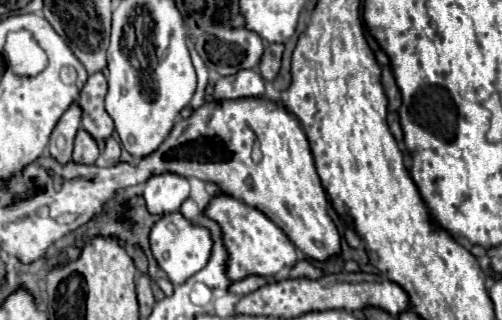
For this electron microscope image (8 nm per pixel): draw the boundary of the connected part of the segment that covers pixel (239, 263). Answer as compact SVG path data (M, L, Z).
M218 194L210 198L210 202L204 208L204 214L218 222L222 228L222 240L224 248L228 252L226 260L226 276L230 280L242 280L250 274L260 274L260 276L274 276L282 268L292 268L298 258L296 258L296 246L288 240L288 236L260 210L244 204L242 200L236 200L228 194Z

